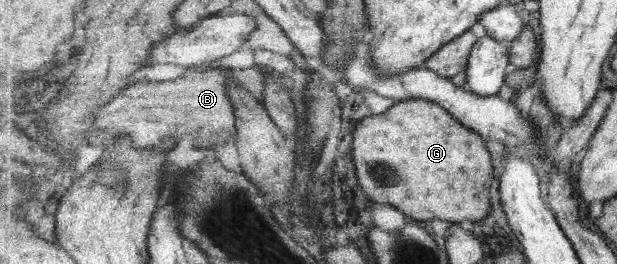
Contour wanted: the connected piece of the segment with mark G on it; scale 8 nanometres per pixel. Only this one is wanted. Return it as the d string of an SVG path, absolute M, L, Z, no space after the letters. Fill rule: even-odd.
M418 98L398 101L388 113L364 119L358 129L355 127L354 145L351 147L350 153L354 157L352 160L356 161L360 185L376 203L402 209L415 220L444 219L451 223L480 221L492 209L490 187L497 179L494 177L489 142L434 101Z

